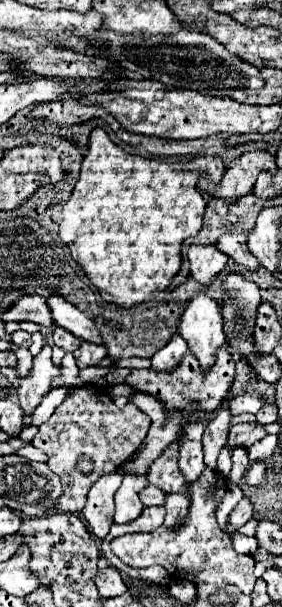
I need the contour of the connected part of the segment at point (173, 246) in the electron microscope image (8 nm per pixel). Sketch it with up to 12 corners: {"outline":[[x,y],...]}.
{"outline":[[89,136],[59,240],[133,308],[181,270],[221,158],[171,164]]}

